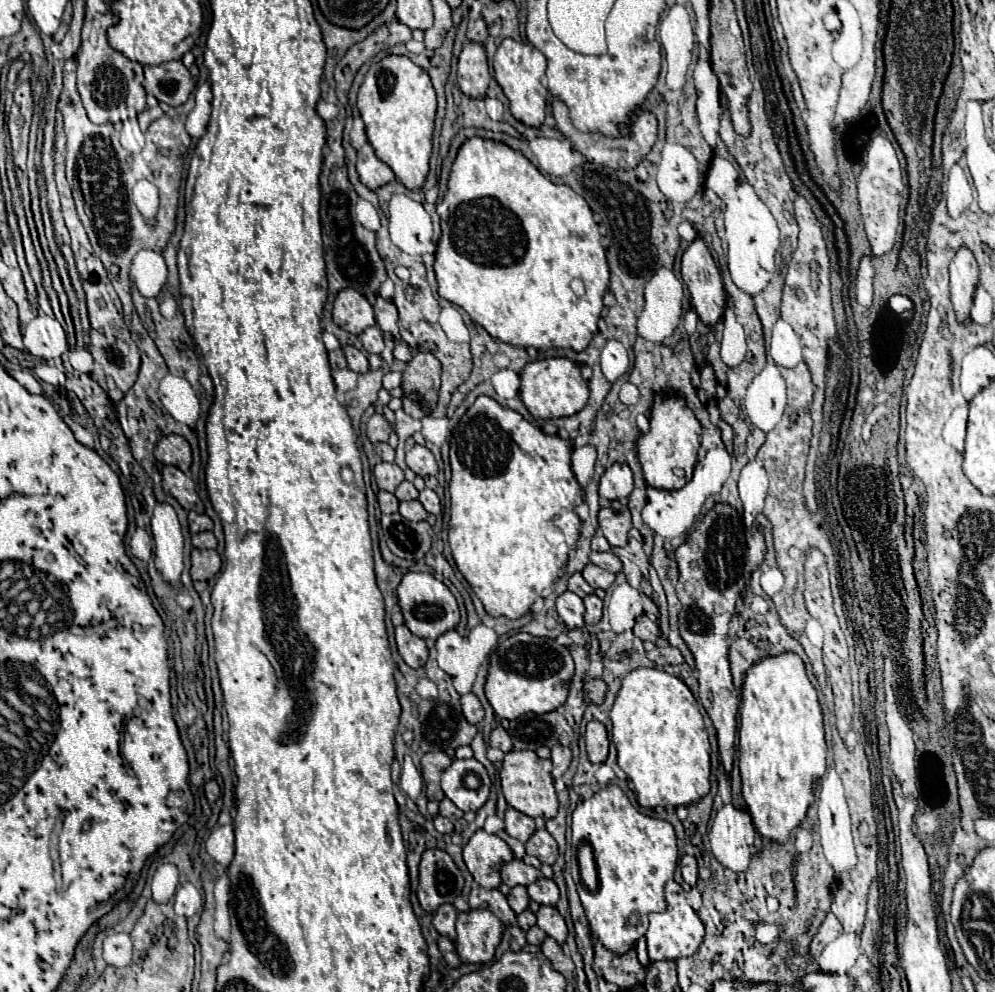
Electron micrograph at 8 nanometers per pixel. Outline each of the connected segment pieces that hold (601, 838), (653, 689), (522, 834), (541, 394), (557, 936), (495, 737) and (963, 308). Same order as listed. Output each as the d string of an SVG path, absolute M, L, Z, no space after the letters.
M608 786L604 790L598 790L590 800L584 800L576 806L572 814L572 846L578 848L582 842L592 846L596 872L598 872L598 890L590 892L586 884L580 878L578 862L572 862L572 878L576 882L580 902L584 906L584 914L588 918L588 926L596 940L614 952L616 956L622 956L636 948L638 940L648 930L648 914L650 912L664 912L666 900L664 900L664 886L668 880L672 880L676 862L678 862L678 848L676 848L676 836L674 828L666 820L656 820L650 816L640 814L626 798L626 794L618 786Z
M636 668L624 680L610 710L618 766L634 784L644 808L690 806L710 790L710 742L688 686L662 670Z
M512 806L506 810L506 818L504 818L504 824L506 824L506 832L520 840L520 842L526 842L534 832L536 832L536 824L530 816L514 810Z
M546 358L524 366L520 372L520 398L536 420L574 416L586 406L588 382L580 376L580 366L568 358Z
M540 906L536 918L538 918L538 928L542 928L548 936L552 936L558 944L566 942L568 928L566 928L566 922L558 914L556 908L552 908L552 906Z
M502 726L492 730L492 734L490 734L490 746L492 748L500 748L502 752L510 752L512 750L512 740L510 740L508 732Z
M960 248L950 262L950 298L954 304L956 320L968 324L972 298L978 286L978 264L968 248Z

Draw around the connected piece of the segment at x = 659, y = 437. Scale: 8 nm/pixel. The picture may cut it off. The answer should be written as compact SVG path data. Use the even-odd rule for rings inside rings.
M658 394L650 412L650 430L642 434L636 444L648 486L658 490L680 490L692 478L692 470L700 448L700 422L692 414L692 410L686 408L682 398L666 398ZM676 470L682 470L684 476L678 476Z

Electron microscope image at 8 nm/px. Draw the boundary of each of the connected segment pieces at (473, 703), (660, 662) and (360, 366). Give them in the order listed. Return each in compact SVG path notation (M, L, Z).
M472 692L464 694L460 702L462 702L462 712L464 712L464 716L466 716L466 720L470 724L478 724L484 718L484 708L482 708L480 700Z
M668 645L667 647L654 647L647 652L647 657L655 662L657 666L678 665L684 663L684 658L681 652Z
M344 346L344 354L346 354L346 360L348 360L348 368L350 368L352 372L364 374L364 372L370 370L366 356L364 356L360 350L356 350L354 346Z

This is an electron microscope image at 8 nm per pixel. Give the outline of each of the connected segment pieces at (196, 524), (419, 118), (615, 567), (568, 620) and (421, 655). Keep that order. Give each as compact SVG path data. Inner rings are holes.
M188 512L188 526L190 532L202 532L202 530L212 530L212 520L206 514L196 514L196 512Z
M386 56L372 64L358 90L358 110L366 124L366 136L376 156L388 164L396 182L408 190L420 190L430 170L436 94L430 76L406 56Z
M592 552L590 562L608 570L608 572L614 572L614 574L618 574L622 570L622 562L612 552Z
M574 592L560 594L556 600L556 608L568 630L584 626L584 604L582 598L576 596Z
M404 624L396 628L396 644L398 652L404 658L404 662L412 668L420 668L428 660L428 648L426 642L418 636L414 636Z

